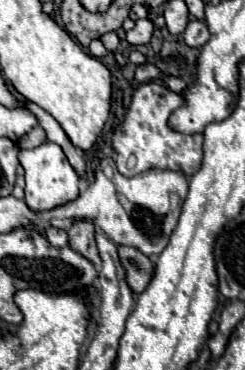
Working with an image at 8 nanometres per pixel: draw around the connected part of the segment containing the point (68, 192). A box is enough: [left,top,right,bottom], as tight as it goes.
[19,142,79,212]

